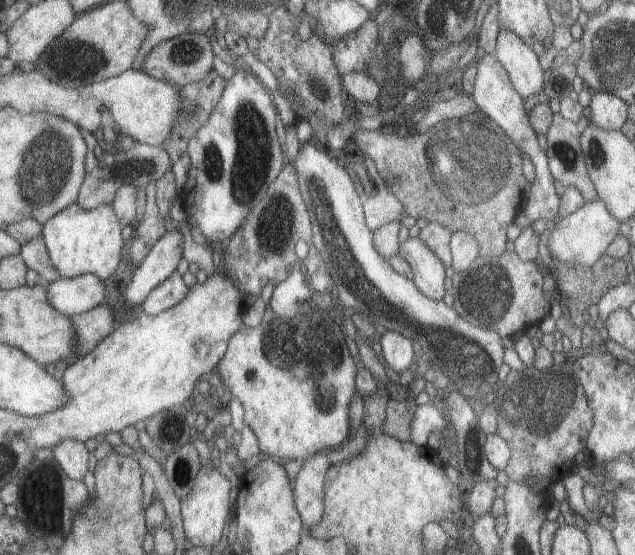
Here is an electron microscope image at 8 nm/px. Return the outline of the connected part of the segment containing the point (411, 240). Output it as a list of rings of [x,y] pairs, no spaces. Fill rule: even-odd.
[[[407,237],[401,241],[399,255],[409,263],[417,291],[431,301],[443,301],[447,269],[437,255],[433,255],[433,251],[419,237]]]

